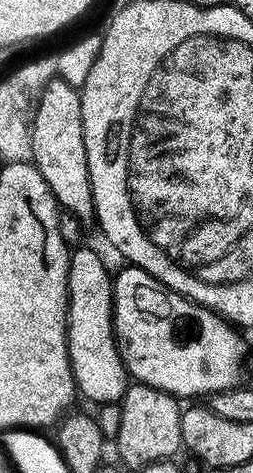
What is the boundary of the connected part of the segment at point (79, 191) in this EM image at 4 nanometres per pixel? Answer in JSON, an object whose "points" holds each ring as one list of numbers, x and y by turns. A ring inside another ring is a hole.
{"points":[[58,78,50,80,38,93,33,115,29,120,31,160,41,178,45,178,60,209,73,213,78,220,91,222,95,220,95,203,89,162,85,154,85,134,79,94,80,89,69,86,69,82]]}

